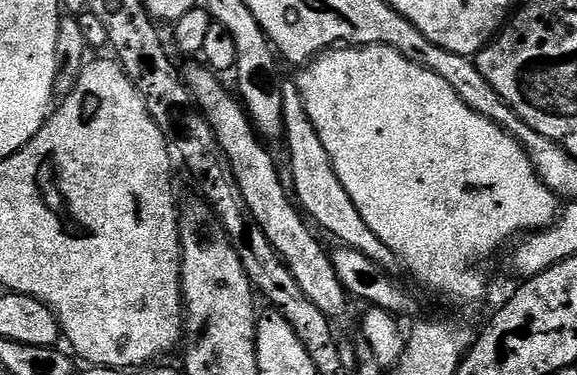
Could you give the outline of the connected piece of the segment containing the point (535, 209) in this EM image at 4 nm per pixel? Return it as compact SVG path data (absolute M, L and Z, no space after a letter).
M360 45L358 47L336 47L327 50L325 53L319 54L310 63L302 66L298 70L297 84L301 91L301 99L305 103L305 111L309 111L309 119L313 119L313 127L317 127L317 135L321 135L321 143L325 143L325 151L329 151L329 159L333 163L333 171L337 171L337 179L341 179L341 187L345 187L345 191L349 191L349 199L353 199L353 203L357 207L357 211L361 211L361 219L365 219L365 224L369 226L369 231L373 231L373 235L377 235L377 239L381 239L381 243L385 243L385 247L389 247L389 251L393 251L393 255L397 255L401 262L402 268L407 268L425 288L431 293L440 293L443 297L448 297L451 301L460 301L463 305L471 305L474 301L479 301L487 293L487 277L478 269L478 265L482 261L487 261L506 241L514 242L520 235L526 235L554 223L555 218L561 212L560 198L555 196L553 191L549 191L549 187L545 187L536 175L535 169L531 166L531 160L527 158L527 153L523 146L511 136L507 130L501 128L495 121L490 121L477 111L473 111L465 102L459 98L457 91L453 91L453 87L449 87L449 83L445 83L445 79L441 79L441 75L433 75L433 71L429 71L425 67L421 67L417 63L409 63L409 59L405 59L405 55L401 55L393 47L388 45Z

